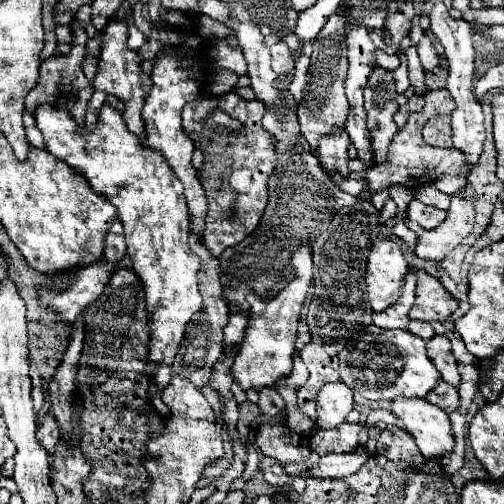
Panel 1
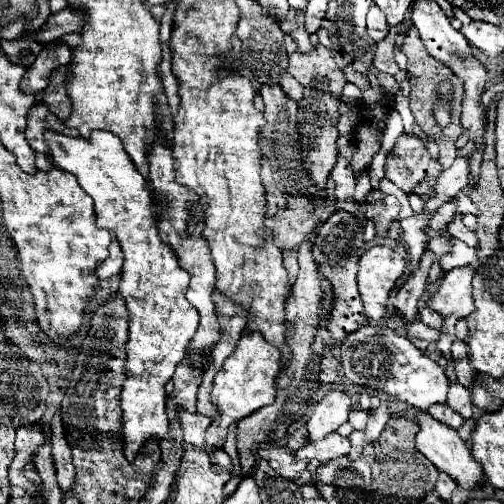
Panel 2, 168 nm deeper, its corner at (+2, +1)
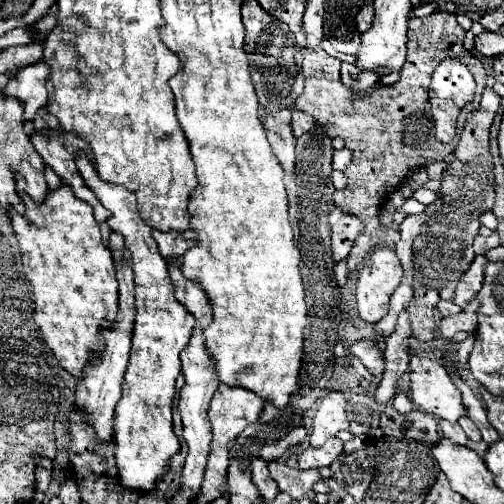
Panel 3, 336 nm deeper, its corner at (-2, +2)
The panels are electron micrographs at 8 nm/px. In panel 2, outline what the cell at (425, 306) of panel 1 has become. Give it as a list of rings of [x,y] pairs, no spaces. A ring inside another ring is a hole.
[[[470,264],[460,266],[460,268],[452,268],[442,278],[438,292],[434,296],[430,296],[428,302],[426,302],[426,306],[438,310],[446,318],[444,328],[442,328],[444,336],[438,340],[436,348],[448,360],[448,364],[446,364],[444,370],[446,370],[448,380],[452,380],[452,382],[458,382],[456,374],[454,374],[452,360],[450,360],[450,346],[456,340],[454,324],[460,318],[466,318],[466,316],[472,314],[472,308],[474,308],[474,300],[472,300],[472,276],[474,276],[474,272],[476,272],[476,268],[470,266]]]

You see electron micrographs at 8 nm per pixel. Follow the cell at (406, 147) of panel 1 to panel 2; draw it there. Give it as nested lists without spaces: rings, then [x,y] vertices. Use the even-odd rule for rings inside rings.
[[[402,134],[394,146],[396,156],[388,156],[386,176],[404,192],[412,192],[414,186],[426,176],[440,176],[442,166],[432,160],[420,138]]]

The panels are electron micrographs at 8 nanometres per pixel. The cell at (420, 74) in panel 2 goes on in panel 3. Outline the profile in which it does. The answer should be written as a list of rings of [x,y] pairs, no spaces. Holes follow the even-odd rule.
[[[436,11],[422,19],[410,17],[408,55],[402,77],[391,85],[376,87],[366,95],[356,95],[340,81],[340,59],[328,55],[322,47],[304,49],[302,71],[306,85],[294,103],[302,111],[308,111],[322,125],[328,137],[342,137],[346,147],[354,153],[344,169],[348,187],[334,193],[336,207],[358,215],[366,223],[366,231],[356,239],[348,255],[348,271],[354,271],[354,267],[358,267],[374,247],[388,247],[398,241],[398,231],[388,229],[378,221],[384,197],[404,181],[412,167],[444,161],[444,157],[452,153],[448,145],[434,137],[434,123],[428,105],[430,77],[448,57],[464,63],[472,71],[480,93],[486,85],[486,67],[474,53],[464,53],[464,29],[458,24],[456,15],[448,11]]]

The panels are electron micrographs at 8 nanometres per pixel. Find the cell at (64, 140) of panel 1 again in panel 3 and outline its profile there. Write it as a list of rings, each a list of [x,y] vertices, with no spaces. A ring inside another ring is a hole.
[[[78,153],[74,157],[74,161],[76,161],[76,167],[78,167],[84,183],[94,191],[98,201],[112,213],[106,219],[106,223],[114,233],[120,233],[124,237],[126,249],[130,251],[130,259],[132,259],[134,285],[136,285],[136,321],[134,321],[134,333],[132,333],[130,363],[128,363],[128,369],[124,375],[124,385],[122,385],[122,399],[118,401],[116,415],[114,415],[114,441],[116,441],[116,463],[118,463],[120,483],[124,487],[148,491],[148,487],[156,487],[156,479],[160,479],[166,473],[168,459],[180,451],[178,437],[172,431],[172,401],[176,395],[174,383],[176,383],[176,377],[180,375],[180,365],[182,365],[180,351],[188,345],[196,319],[174,297],[166,259],[158,253],[158,245],[152,237],[152,227],[148,227],[140,217],[140,211],[136,207],[136,195],[132,191],[128,191],[124,185],[114,185],[114,183],[102,181],[94,163],[86,155]]]

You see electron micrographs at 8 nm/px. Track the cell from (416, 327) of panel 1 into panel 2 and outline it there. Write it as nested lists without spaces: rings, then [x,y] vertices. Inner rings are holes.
[[[422,308],[420,310],[420,322],[424,322],[430,328],[442,328],[444,318],[434,308]]]

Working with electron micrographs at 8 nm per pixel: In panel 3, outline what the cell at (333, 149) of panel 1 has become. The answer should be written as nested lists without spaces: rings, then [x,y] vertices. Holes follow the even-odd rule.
[[[332,209],[328,215],[328,221],[332,227],[334,261],[340,261],[350,253],[354,239],[364,231],[364,223],[356,215],[350,215],[342,209]]]

